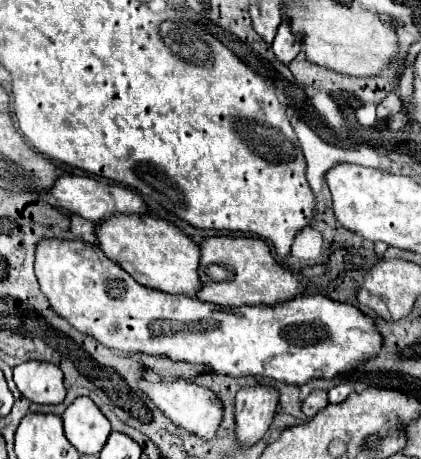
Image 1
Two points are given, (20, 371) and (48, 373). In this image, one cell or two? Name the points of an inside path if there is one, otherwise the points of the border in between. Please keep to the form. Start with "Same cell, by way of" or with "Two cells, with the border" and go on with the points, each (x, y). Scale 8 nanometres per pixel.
Same cell, by way of (34, 379)

